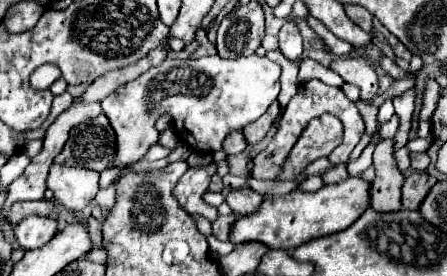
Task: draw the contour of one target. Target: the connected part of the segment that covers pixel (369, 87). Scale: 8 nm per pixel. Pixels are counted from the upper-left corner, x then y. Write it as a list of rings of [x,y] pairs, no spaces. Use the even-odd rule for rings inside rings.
[[[355,49],[351,57],[337,57],[331,69],[339,73],[345,83],[357,85],[361,89],[361,99],[373,99],[379,93],[373,61],[363,53],[363,49]]]

